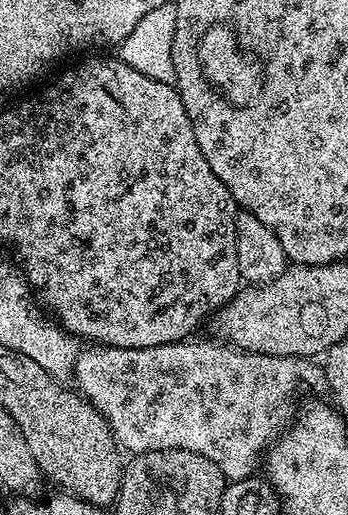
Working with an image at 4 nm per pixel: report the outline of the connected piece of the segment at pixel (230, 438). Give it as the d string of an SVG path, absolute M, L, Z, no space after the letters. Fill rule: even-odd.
M187 339L143 349L121 349L111 345L90 347L74 364L72 377L78 380L77 392L101 413L114 432L114 440L127 454L165 449L196 451L196 455L212 459L227 482L242 481L255 476L257 469L254 468L257 465L259 468L264 450L294 424L294 400L302 380L310 373L306 366L309 364L300 357L250 353L229 343L198 340Z

